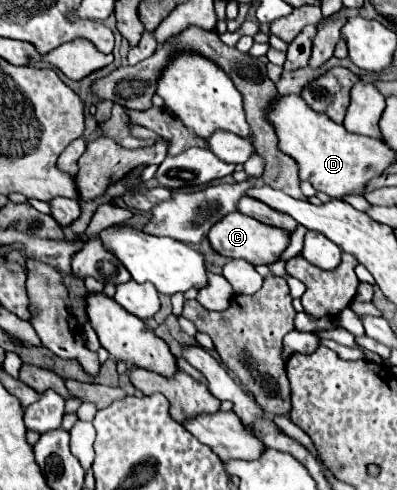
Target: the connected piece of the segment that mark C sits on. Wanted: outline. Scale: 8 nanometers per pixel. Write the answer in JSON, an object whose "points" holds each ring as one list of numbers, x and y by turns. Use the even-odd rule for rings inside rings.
{"points":[[232,212,226,218,222,218,220,222,216,222,210,228,206,238,208,238,210,246,218,254,222,254,226,258,242,258,242,260,248,260,254,266,258,266,258,264,272,264,284,252,284,248,290,244,290,238,288,238,288,234,284,230,260,224,258,220,248,218,248,216,240,214,240,212]]}

